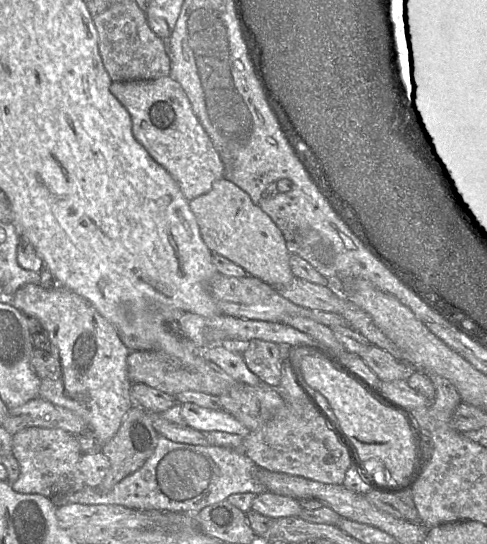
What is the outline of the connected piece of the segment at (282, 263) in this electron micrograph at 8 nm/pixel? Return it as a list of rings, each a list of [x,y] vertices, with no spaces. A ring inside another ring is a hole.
[[[226,178],[217,180],[209,192],[189,201],[189,207],[196,218],[204,243],[213,253],[227,258],[242,267],[248,275],[274,288],[286,286],[292,281],[291,252],[282,232],[237,185]]]

